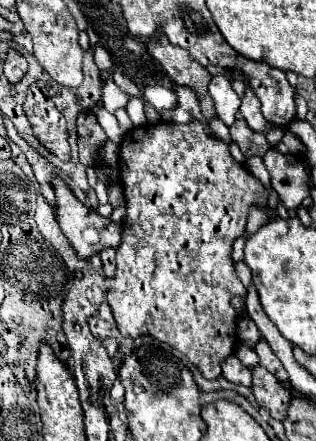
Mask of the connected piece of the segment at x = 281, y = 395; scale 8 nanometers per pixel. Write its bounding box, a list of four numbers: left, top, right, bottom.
[252,365,290,419]

